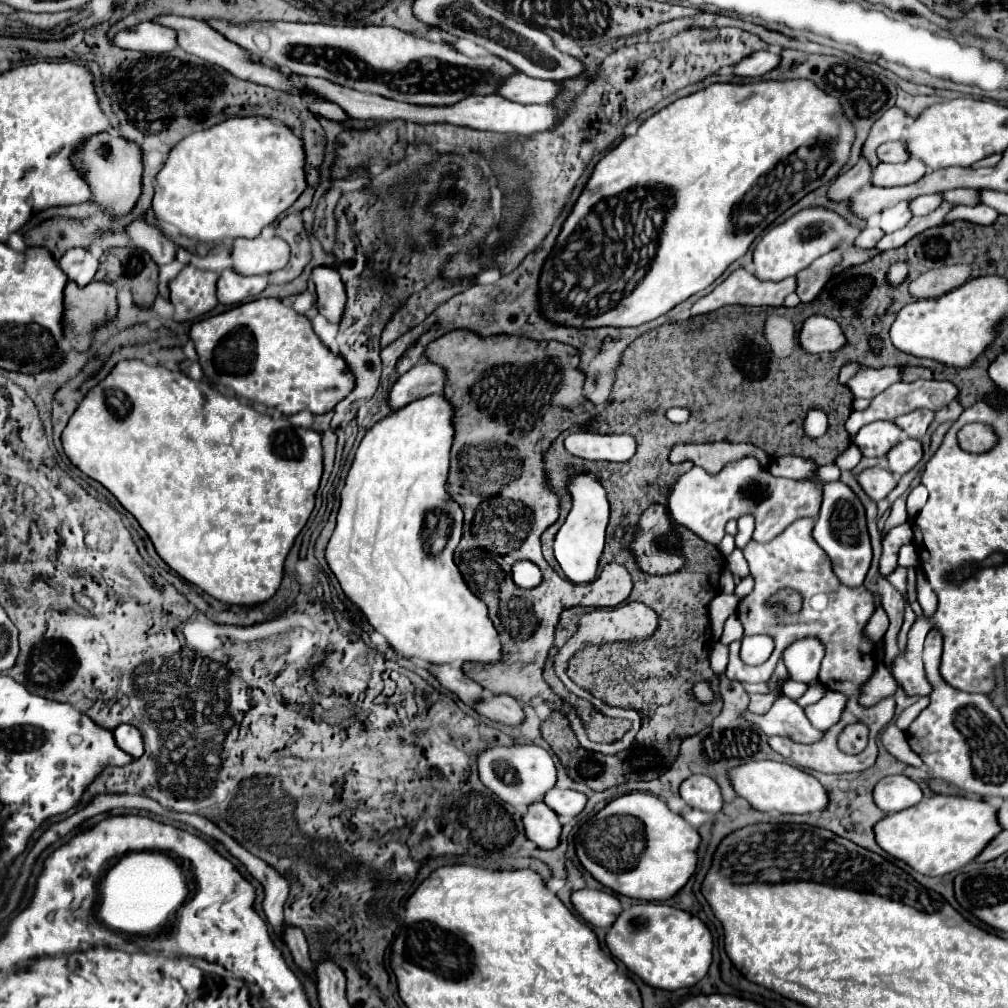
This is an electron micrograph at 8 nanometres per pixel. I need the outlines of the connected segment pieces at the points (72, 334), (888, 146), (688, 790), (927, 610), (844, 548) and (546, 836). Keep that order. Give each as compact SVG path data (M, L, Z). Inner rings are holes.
M73 281L65 287L65 317L63 317L63 329L65 339L73 345L75 351L87 351L95 339L95 331L101 323L113 319L117 315L117 293L115 285L111 283L89 283L87 287L77 287Z
M895 141L895 143L883 143L877 149L877 157L879 161L885 161L885 163L903 163L911 159L911 153L907 153L907 147L903 145L903 141Z
M691 775L687 781L681 785L681 797L691 805L693 809L701 809L707 813L719 813L723 807L723 797L721 789L715 779L707 775Z
M921 569L917 571L917 601L919 601L925 616L931 617L934 614L938 600L935 593L931 591L931 585L929 585L929 581Z
M843 481L821 483L821 491L823 491L823 507L815 521L813 539L829 555L833 571L839 577L839 581L843 581L849 587L859 587L863 585L863 579L871 563L871 543L863 503L847 485L843 485Z
M533 803L523 815L527 837L541 849L555 849L561 839L561 823L553 809L545 803Z

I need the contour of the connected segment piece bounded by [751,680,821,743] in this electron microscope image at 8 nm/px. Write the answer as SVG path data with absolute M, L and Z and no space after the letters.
M785 680L778 682L777 700L769 709L769 713L755 715L755 719L751 723L759 725L765 735L787 735L799 743L813 743L821 735L821 731L817 731L807 721L803 709L795 701L785 697L785 693L782 691L784 683Z

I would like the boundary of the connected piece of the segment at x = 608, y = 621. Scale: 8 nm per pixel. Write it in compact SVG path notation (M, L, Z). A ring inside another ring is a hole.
M471 329L449 331L435 339L425 351L429 361L447 371L445 397L455 405L455 441L451 449L447 491L465 513L463 541L459 543L459 549L455 549L455 563L471 591L487 603L503 645L501 663L465 663L463 671L493 695L513 695L523 705L537 707L543 703L551 711L563 711L579 743L587 751L615 755L633 745L635 733L641 727L641 717L635 711L605 705L579 685L571 683L567 677L567 661L587 645L645 641L659 627L659 617L643 603L623 603L633 587L625 567L609 563L595 581L575 585L561 579L541 553L541 533L559 519L559 493L551 489L549 477L545 475L545 453L563 431L573 425L583 429L597 417L597 405L591 405L583 397L583 373L571 365L573 355L575 349L559 341L531 341L515 335L479 337L479 333L471 333ZM519 559L529 559L541 567L543 581L539 587L521 589L513 583L511 565ZM577 605L599 607L605 611L583 615L577 633L563 645L563 651L557 653L555 671L571 693L591 701L599 713L623 717L633 723L633 729L623 739L609 745L589 741L585 725L575 709L563 709L565 701L555 695L543 679L543 667L555 641L559 615L563 609Z

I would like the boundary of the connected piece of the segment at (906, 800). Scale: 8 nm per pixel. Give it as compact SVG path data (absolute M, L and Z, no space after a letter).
M889 775L875 785L873 799L885 813L897 813L917 805L923 799L923 791L913 779L905 775Z

